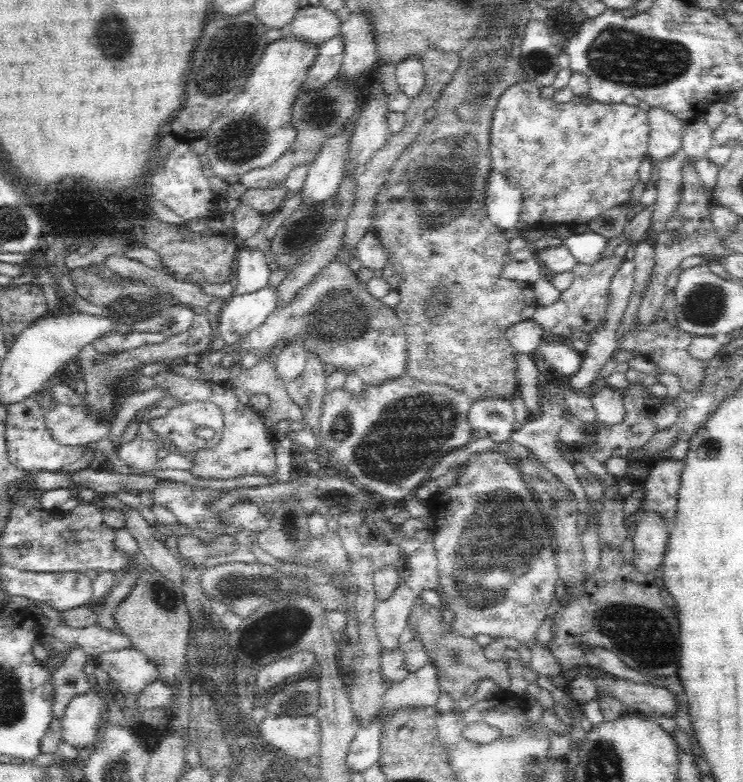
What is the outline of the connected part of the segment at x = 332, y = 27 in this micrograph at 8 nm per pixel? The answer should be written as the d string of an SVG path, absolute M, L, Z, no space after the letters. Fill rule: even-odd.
M309 6L298 9L286 27L288 36L321 45L339 34L341 24L336 11Z

